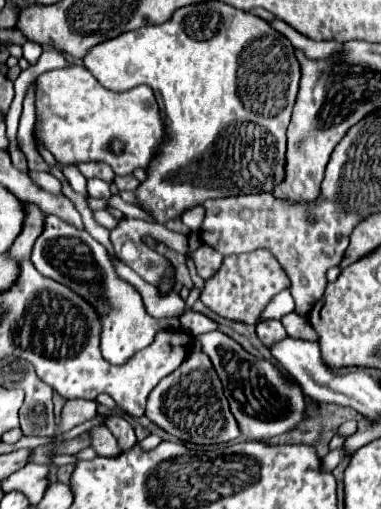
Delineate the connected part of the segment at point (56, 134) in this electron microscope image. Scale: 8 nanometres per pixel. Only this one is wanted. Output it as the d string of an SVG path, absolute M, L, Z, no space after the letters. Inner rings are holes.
M67 66L61 70L43 72L35 80L35 112L37 122L33 126L33 142L35 146L43 144L55 156L59 166L97 160L109 164L115 174L125 176L131 174L137 166L147 168L149 158L153 156L157 144L163 138L159 106L149 86L135 86L133 90L117 94L103 88L85 66Z

